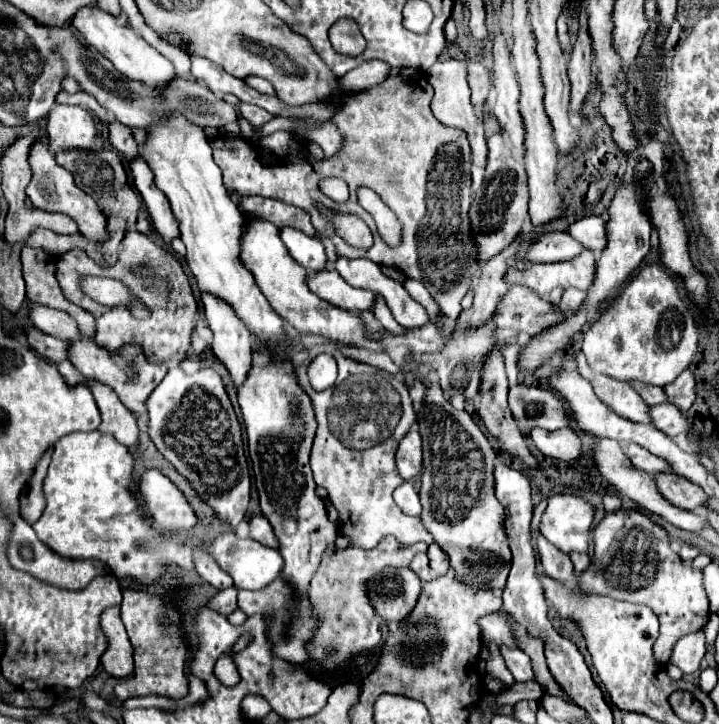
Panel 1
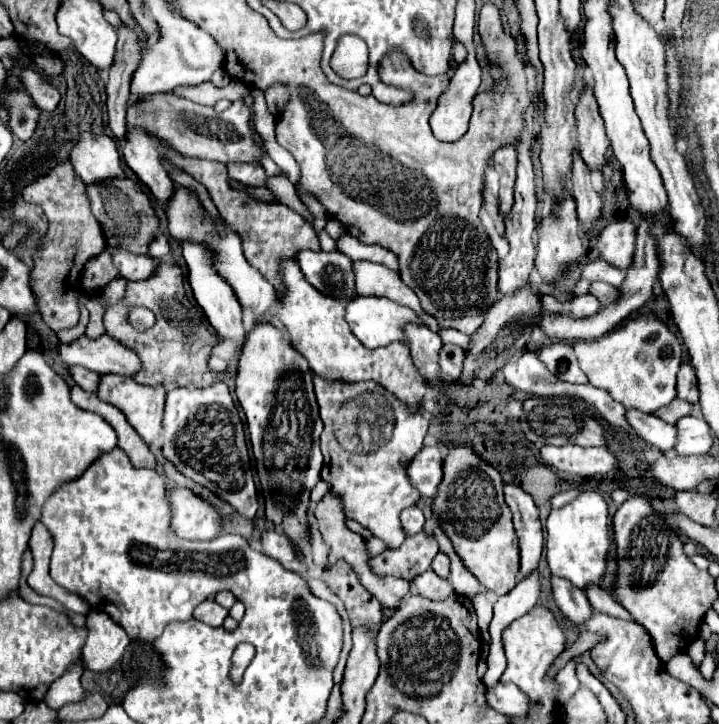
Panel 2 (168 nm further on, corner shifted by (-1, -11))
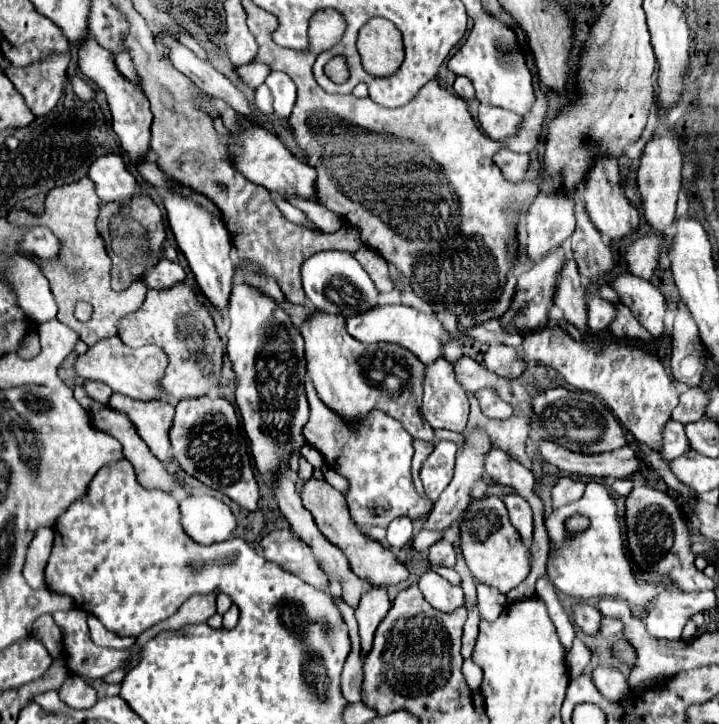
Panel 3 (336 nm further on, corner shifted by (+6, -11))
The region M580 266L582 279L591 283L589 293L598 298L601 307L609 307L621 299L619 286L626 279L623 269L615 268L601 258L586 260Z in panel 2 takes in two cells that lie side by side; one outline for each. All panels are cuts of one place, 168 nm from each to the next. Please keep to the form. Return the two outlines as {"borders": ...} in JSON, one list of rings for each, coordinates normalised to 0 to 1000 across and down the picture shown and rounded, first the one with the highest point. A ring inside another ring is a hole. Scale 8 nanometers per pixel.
{"borders":[[[[836,356],[815,359],[807,367],[809,385],[818,387],[821,391],[828,388],[844,390],[855,398],[861,398],[871,385],[866,372],[855,370],[854,366],[846,365]]],[[[828,388],[822,391],[819,405],[832,412],[832,416],[836,417],[836,424],[847,424],[848,420],[855,420],[864,413],[862,399],[844,390]]]]}

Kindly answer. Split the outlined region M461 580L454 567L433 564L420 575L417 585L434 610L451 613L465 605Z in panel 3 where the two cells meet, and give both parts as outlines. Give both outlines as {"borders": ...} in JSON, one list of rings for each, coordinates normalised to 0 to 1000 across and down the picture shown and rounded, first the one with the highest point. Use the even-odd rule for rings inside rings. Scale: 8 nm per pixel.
{"borders":[[[[598,780],[598,786],[605,787],[611,796],[616,796],[626,807],[640,809],[643,808],[643,798],[631,783]]],[[[594,786],[587,791],[580,808],[594,833],[606,844],[627,847],[647,836],[645,816],[641,808],[626,807],[616,796],[611,796],[605,787]]]]}

